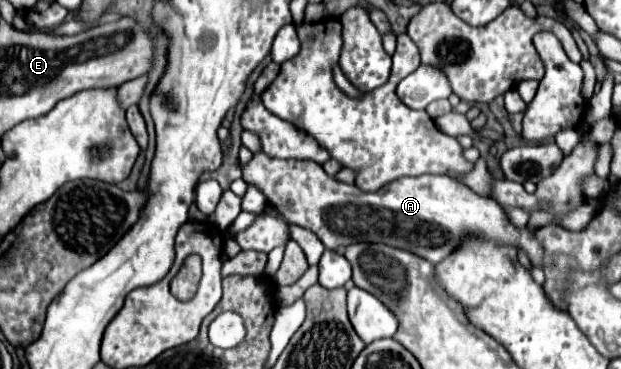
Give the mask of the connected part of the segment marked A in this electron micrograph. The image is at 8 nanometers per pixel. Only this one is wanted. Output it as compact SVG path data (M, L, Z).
M253 153L247 165L241 165L245 183L257 187L277 215L289 225L313 231L327 249L349 247L353 243L383 243L405 249L431 263L447 257L469 233L481 233L503 245L515 245L527 253L531 263L543 263L543 249L529 229L517 229L505 211L493 199L485 199L447 175L401 177L379 191L365 193L329 177L315 161L273 159L265 153Z

